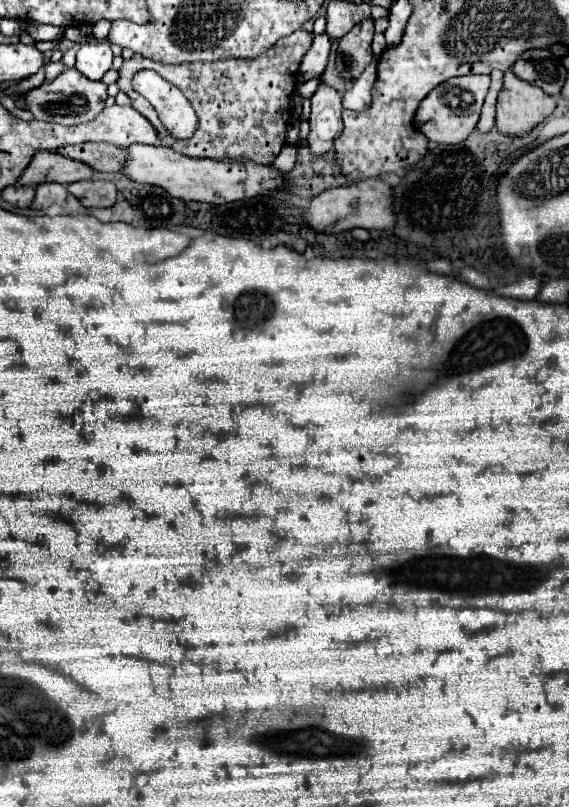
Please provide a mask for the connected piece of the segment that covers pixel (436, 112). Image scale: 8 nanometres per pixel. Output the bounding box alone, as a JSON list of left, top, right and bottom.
[415,76,489,144]

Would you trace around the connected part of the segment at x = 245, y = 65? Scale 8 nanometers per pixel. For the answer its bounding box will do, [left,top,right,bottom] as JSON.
[117,28,315,164]

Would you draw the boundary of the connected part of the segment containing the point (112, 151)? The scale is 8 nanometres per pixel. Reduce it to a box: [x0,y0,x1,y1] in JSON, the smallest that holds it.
[59,144,127,172]

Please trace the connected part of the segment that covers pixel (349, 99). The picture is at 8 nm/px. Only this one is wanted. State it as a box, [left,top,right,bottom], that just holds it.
[343,78,371,112]

